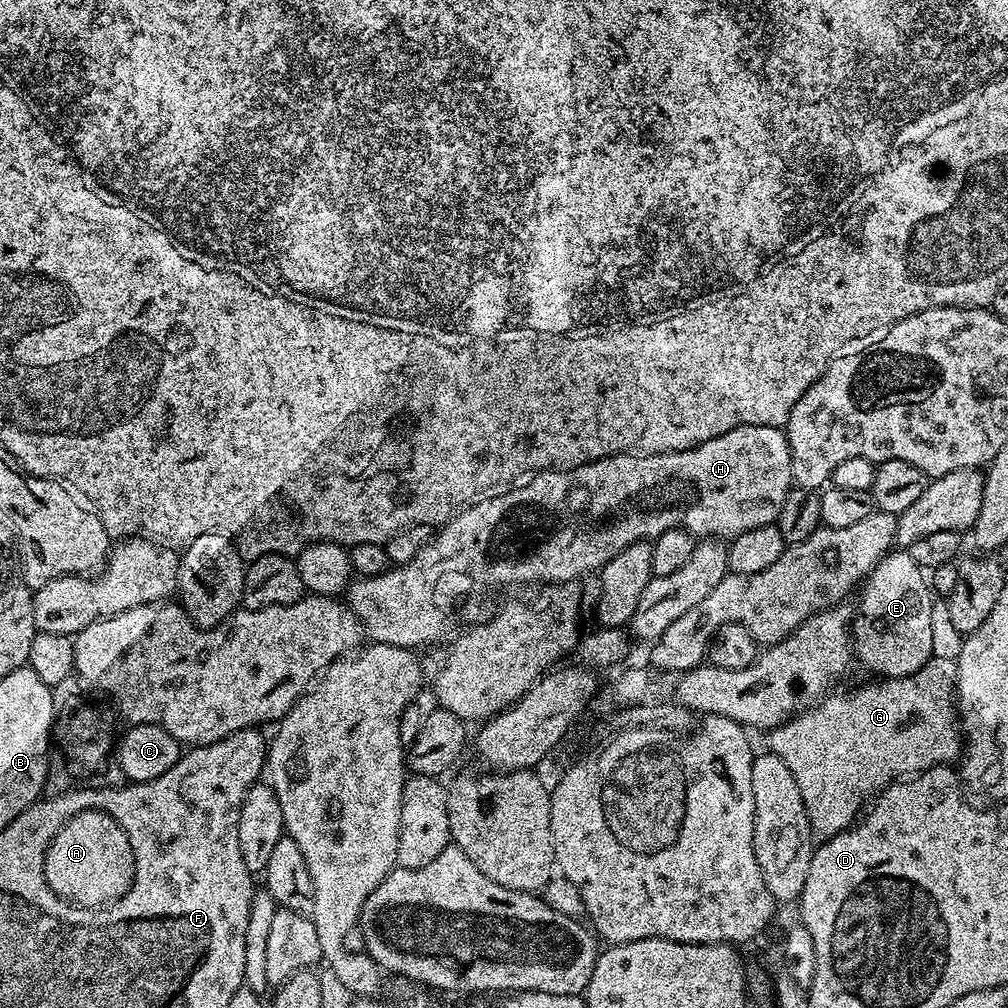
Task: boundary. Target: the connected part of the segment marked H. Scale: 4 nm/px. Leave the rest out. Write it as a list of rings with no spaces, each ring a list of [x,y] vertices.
[[[743,424],[734,430],[726,430],[718,438],[710,438],[702,442],[697,448],[682,450],[681,452],[658,452],[655,454],[617,454],[603,456],[600,460],[592,460],[577,468],[562,468],[547,472],[535,473],[525,479],[519,486],[509,487],[499,494],[488,494],[483,498],[463,507],[447,524],[443,525],[432,536],[431,540],[416,549],[416,553],[404,564],[397,564],[387,572],[380,572],[377,576],[361,576],[353,579],[346,589],[346,603],[348,609],[360,621],[363,635],[373,644],[389,644],[399,648],[419,649],[419,644],[432,644],[440,640],[448,632],[452,619],[456,616],[456,603],[460,596],[472,596],[483,588],[520,588],[523,584],[535,586],[551,586],[579,581],[579,576],[587,572],[595,573],[614,558],[626,546],[639,540],[649,542],[661,536],[667,528],[683,528],[693,538],[731,538],[742,534],[746,530],[754,530],[758,526],[775,524],[780,519],[782,502],[786,502],[786,494],[793,488],[790,474],[790,446],[784,428],[775,428],[769,424]]]

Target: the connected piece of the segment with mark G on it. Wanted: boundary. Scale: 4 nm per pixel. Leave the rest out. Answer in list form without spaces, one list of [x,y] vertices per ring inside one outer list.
[[[933,655],[917,673],[908,677],[881,679],[878,683],[868,684],[849,696],[829,695],[819,704],[796,713],[767,733],[767,751],[790,766],[790,774],[794,774],[794,782],[798,782],[798,790],[802,790],[808,821],[817,837],[837,836],[839,832],[851,828],[866,801],[901,775],[900,748],[912,748],[913,754],[920,756],[924,768],[947,765],[961,755],[962,733],[954,703],[956,662],[951,655]]]

